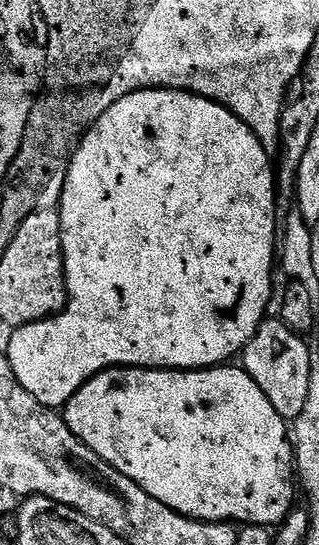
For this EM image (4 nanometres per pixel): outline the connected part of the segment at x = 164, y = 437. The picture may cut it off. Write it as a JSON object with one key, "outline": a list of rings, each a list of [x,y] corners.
{"outline":[[[125,364],[101,370],[88,379],[82,389],[66,403],[66,421],[71,430],[79,431],[85,442],[94,449],[111,456],[131,474],[145,490],[155,498],[160,498],[167,506],[179,510],[181,514],[201,520],[235,520],[244,524],[257,522],[263,526],[275,527],[294,509],[292,502],[298,494],[298,482],[294,477],[294,446],[290,441],[290,426],[285,415],[276,410],[263,388],[248,374],[247,370],[236,364],[217,364],[207,368],[153,368],[148,364]]]}

